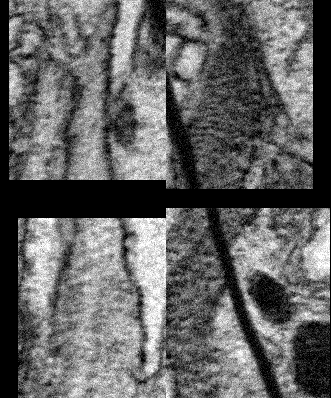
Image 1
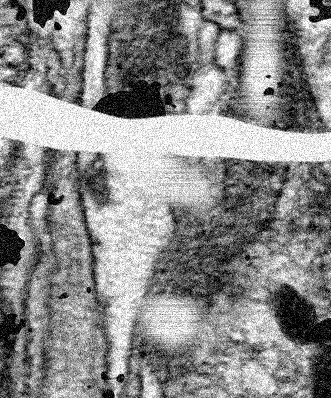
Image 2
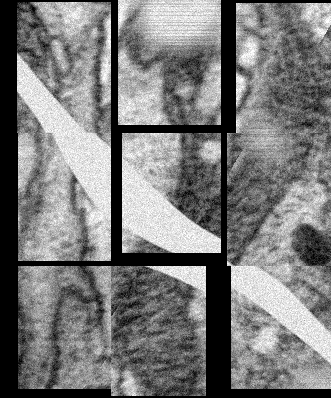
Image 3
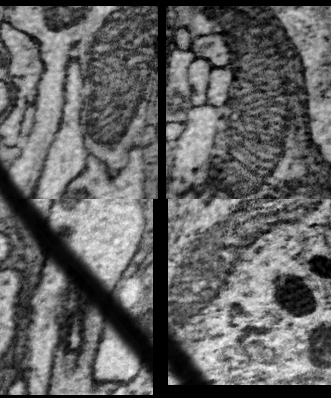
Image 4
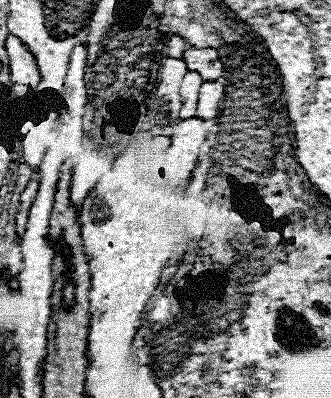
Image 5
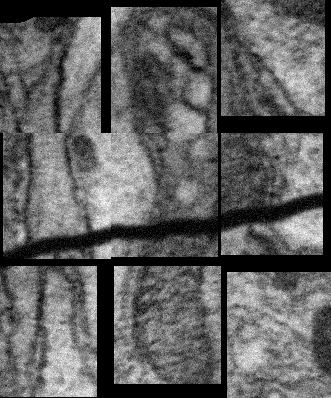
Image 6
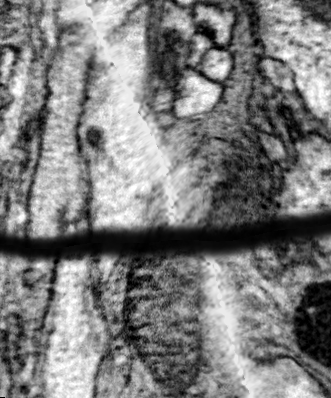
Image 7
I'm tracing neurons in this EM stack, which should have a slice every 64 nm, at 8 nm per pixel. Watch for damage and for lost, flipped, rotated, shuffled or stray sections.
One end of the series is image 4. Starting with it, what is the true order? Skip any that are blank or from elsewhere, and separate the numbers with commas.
4, 5, 2, 1, 3, 6, 7

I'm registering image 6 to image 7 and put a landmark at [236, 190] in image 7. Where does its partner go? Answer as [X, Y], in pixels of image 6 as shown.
[230, 198]

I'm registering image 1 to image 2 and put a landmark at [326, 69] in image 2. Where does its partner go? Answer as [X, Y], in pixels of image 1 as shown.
[296, 77]

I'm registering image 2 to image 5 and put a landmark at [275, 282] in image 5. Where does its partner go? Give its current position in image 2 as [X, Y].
[279, 266]

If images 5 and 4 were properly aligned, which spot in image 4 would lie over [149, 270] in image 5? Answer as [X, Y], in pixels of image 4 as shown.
[117, 246]

